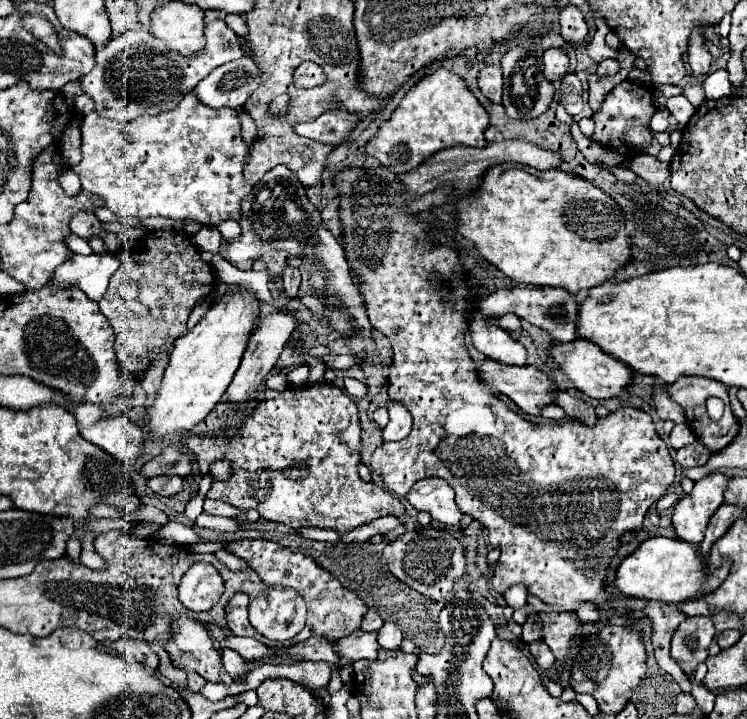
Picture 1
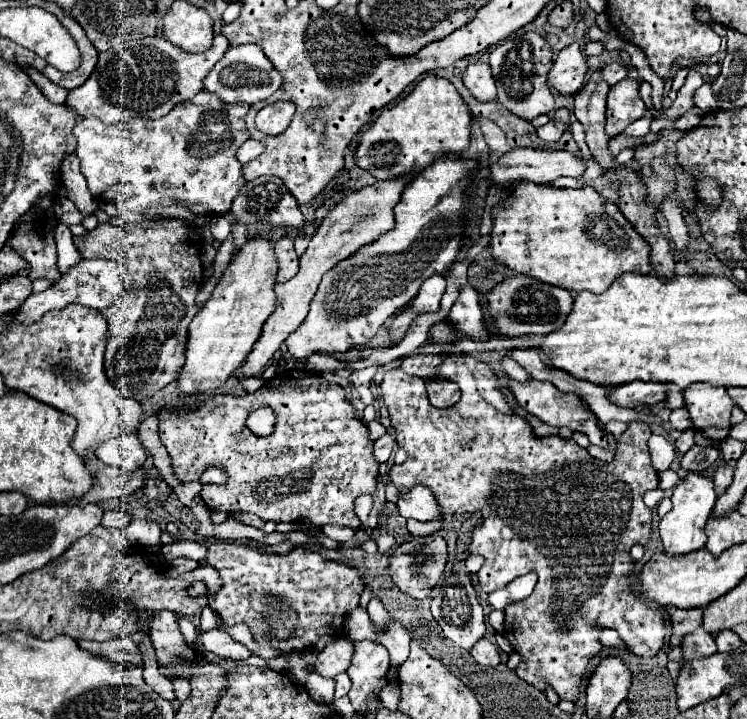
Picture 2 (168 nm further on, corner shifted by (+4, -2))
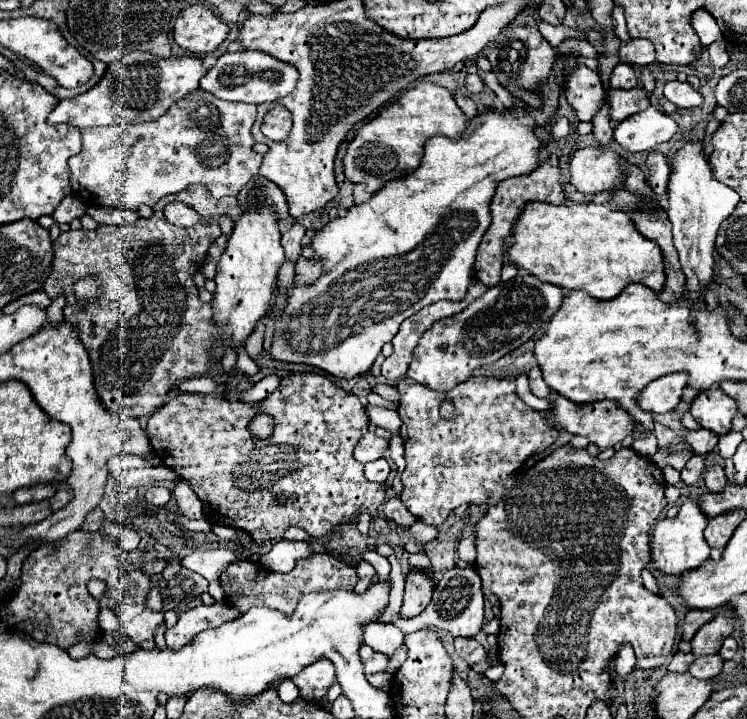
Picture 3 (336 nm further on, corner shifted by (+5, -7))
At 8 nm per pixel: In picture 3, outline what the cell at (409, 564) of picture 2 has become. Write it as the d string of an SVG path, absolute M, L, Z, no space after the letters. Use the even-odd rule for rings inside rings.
M413 568L405 578L405 598L401 606L401 616L411 618L421 614L431 602L433 588L435 588L433 574Z

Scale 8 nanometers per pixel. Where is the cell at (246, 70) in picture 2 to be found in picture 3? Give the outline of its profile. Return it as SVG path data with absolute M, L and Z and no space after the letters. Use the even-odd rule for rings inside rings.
M239 50L225 52L217 64L201 78L201 90L215 94L221 100L229 102L247 102L247 104L263 104L275 102L287 96L297 84L297 70L285 62L277 62L265 52L257 50Z

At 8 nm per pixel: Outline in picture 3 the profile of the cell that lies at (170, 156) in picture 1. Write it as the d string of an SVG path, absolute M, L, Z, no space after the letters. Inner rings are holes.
M195 90L189 98L175 102L159 120L129 124L129 126L107 126L107 128L85 128L81 130L83 148L79 154L69 158L71 188L77 196L97 206L129 208L137 210L141 204L153 206L167 194L177 194L187 186L207 186L213 198L237 196L241 188L259 172L261 154L253 152L251 126L255 122L255 104L235 104L215 98L209 92Z

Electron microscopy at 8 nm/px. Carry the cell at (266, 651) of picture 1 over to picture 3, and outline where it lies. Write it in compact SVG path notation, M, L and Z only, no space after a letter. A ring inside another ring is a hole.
M227 602L213 604L213 606L195 606L179 616L179 622L173 628L167 628L165 640L169 650L181 650L185 644L193 642L201 630L221 626L238 618L241 613L229 606Z

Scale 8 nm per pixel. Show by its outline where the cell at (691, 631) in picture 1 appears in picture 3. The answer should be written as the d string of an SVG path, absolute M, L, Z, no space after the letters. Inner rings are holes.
M703 654L703 656L695 656L693 664L689 666L689 672L701 680L713 678L723 670L723 660L717 654Z

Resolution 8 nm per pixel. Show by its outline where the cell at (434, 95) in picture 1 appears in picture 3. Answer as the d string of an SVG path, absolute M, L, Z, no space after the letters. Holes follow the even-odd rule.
M417 82L415 88L407 90L391 106L379 110L379 114L375 114L369 122L365 122L357 130L357 134L351 140L351 144L347 148L347 154L343 158L345 178L349 182L361 182L361 184L365 184L369 192L377 192L389 180L395 180L395 178L405 176L405 174L411 174L413 170L419 168L419 162L423 158L423 146L425 146L425 142L429 138L433 138L433 136L445 136L445 138L457 140L457 138L461 138L461 134L465 132L465 128L467 128L467 118L461 112L461 108L457 106L457 102L455 102L455 98L453 98L453 94L449 90L445 90L443 86L431 84L431 82Z

